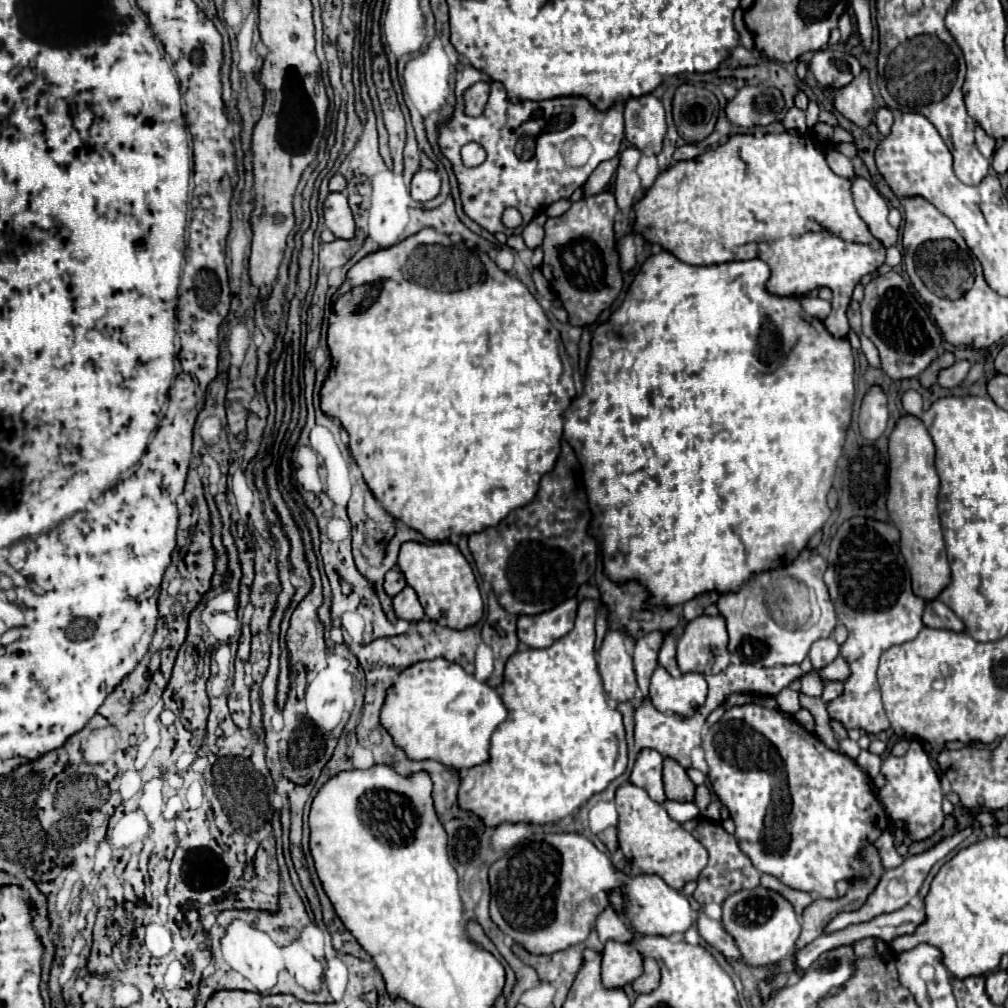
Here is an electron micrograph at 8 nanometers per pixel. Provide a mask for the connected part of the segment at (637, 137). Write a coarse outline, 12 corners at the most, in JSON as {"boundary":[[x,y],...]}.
{"boundary":[[654,94],[626,102],[624,136],[646,156],[662,150],[664,106]]}

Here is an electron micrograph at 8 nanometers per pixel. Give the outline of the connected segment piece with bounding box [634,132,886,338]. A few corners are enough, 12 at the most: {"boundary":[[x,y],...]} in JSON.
{"boundary":[[814,134],[730,136],[660,172],[634,230],[778,296],[852,290],[886,248]]}

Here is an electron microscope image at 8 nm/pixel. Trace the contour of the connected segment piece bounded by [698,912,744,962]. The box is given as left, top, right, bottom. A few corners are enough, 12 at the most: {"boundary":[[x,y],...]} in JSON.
{"boundary":[[698,916],[698,932],[726,958],[744,962],[722,922]]}

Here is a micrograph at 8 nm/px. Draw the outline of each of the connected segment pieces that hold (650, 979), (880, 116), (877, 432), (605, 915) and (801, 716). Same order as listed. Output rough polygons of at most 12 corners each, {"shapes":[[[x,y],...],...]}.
{"shapes":[[[644,958],[644,974],[634,980],[638,994],[660,986],[660,968],[654,958]],[[878,108],[876,126],[880,134],[888,134],[892,128],[892,112]],[[872,386],[860,408],[860,434],[878,440],[888,424],[886,396]],[[612,906],[596,918],[600,942],[630,942],[632,932]],[[806,708],[794,714],[808,732],[814,732],[814,718]]]}

